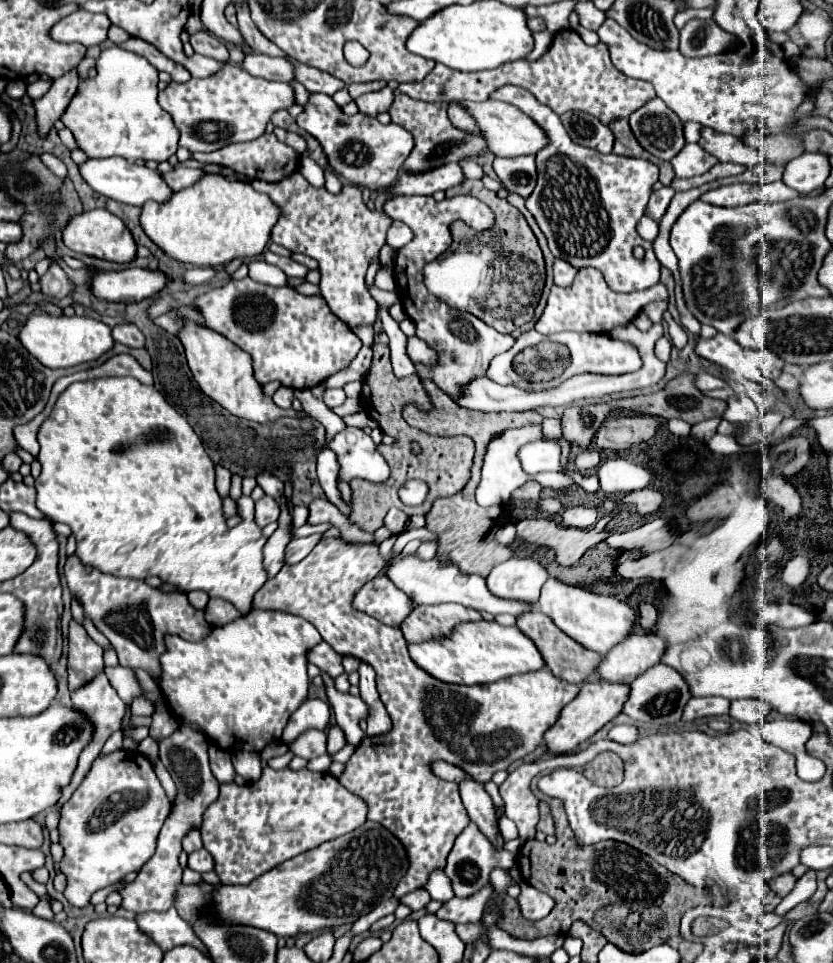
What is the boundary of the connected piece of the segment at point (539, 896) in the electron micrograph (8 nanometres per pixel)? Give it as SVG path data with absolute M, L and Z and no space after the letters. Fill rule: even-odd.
M521 880L519 886L521 886L521 894L517 896L517 904L519 904L521 914L527 920L541 920L541 918L545 918L551 912L551 908L555 906L553 898L547 896L545 892L533 888L525 880Z

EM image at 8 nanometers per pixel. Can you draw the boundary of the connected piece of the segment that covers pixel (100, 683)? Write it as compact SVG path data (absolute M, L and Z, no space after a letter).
M103 672L97 674L97 676L95 676L91 682L87 682L85 686L77 688L75 692L71 692L71 700L73 700L73 706L75 706L77 710L83 710L85 714L91 714L91 722L95 722L95 742L91 742L91 746L87 746L87 750L83 750L83 754L81 754L81 758L79 758L79 766L77 766L73 778L71 778L71 786L67 786L67 790L63 790L63 798L59 800L57 806L63 806L63 802L67 802L67 800L71 798L71 794L77 790L77 786L79 786L81 780L83 780L83 776L89 772L93 760L99 756L99 752L101 752L103 744L107 742L107 738L109 738L113 732L117 732L117 730L123 728L123 718L125 718L125 712L127 712L125 702L117 696L115 688L109 684L109 680L107 680L107 676L105 676Z

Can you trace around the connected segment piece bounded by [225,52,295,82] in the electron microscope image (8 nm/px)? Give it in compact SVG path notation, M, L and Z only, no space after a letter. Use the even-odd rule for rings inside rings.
M245 52L245 58L241 64L235 62L225 62L225 64L233 64L239 66L241 70L249 72L251 76L259 76L259 78L279 78L281 82L291 82L295 76L291 74L291 64L283 62L283 58L271 58L265 54L255 54L255 52Z

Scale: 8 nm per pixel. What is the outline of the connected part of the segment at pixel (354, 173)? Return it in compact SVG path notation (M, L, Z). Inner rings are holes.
M311 92L303 112L295 118L297 124L315 136L327 156L329 168L349 180L349 184L365 186L371 192L389 186L395 182L403 160L413 150L413 136L399 124L381 124L377 118L357 112L353 116L343 114L343 110L335 104L335 100L327 94ZM339 120L345 120L347 126L339 126Z

